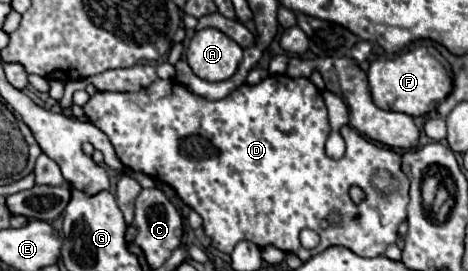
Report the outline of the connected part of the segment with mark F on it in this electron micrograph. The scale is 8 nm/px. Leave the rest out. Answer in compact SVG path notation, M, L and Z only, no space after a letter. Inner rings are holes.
M416 45L394 59L372 61L368 69L368 83L372 99L380 109L400 111L412 117L430 113L452 91L452 77L446 61L432 45Z

